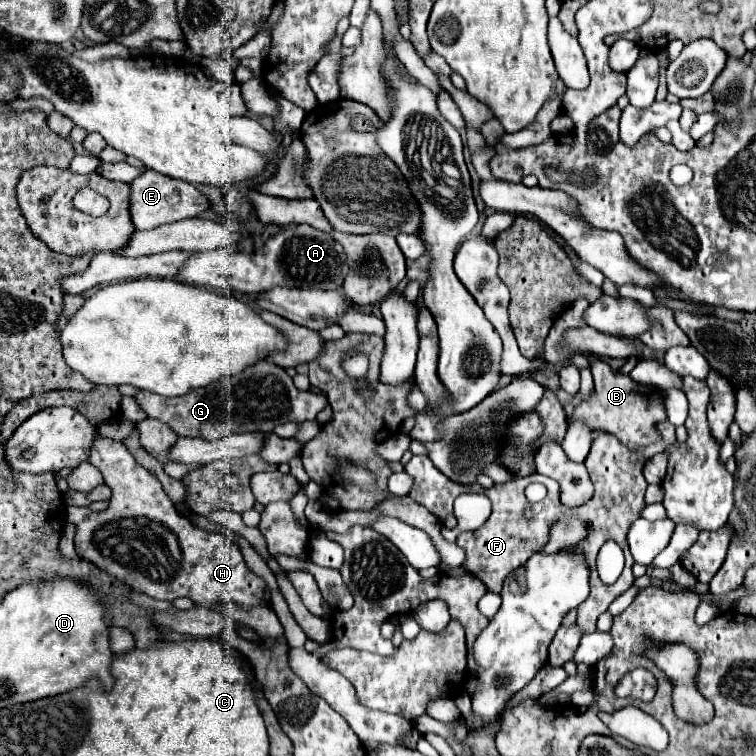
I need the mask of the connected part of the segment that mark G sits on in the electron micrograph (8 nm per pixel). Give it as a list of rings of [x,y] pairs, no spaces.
[[[269,359],[249,365],[239,375],[233,375],[229,379],[217,379],[211,385],[193,389],[181,397],[161,397],[157,393],[139,389],[135,401],[147,413],[147,417],[169,423],[169,427],[179,437],[201,437],[209,441],[233,433],[267,433],[273,431],[275,425],[283,425],[289,421],[313,421],[315,415],[327,403],[325,395],[319,391],[297,391],[293,379],[285,373],[285,369],[271,363]]]

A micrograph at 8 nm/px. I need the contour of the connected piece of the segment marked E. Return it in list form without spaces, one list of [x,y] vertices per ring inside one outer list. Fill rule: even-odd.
[[[147,169],[137,179],[129,183],[129,213],[135,229],[153,229],[165,223],[175,223],[187,217],[197,217],[201,211],[209,209],[209,201],[203,193],[199,193],[193,185],[185,181],[177,181],[171,177],[165,177],[157,171]]]

